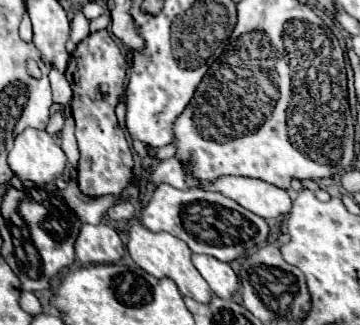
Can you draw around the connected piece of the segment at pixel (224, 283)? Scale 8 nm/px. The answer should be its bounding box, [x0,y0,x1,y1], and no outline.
[193,255,239,299]

